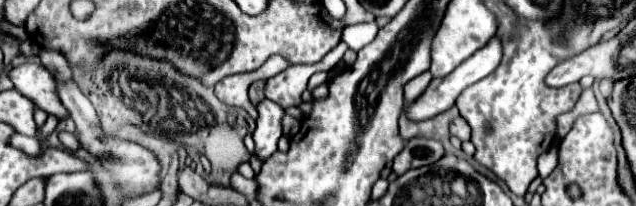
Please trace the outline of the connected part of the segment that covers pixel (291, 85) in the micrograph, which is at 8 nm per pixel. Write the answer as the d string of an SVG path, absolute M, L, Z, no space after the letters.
M287 67L279 75L267 79L265 97L279 103L281 107L291 107L301 103L301 93L307 89L307 83L313 73L329 71L335 67Z

